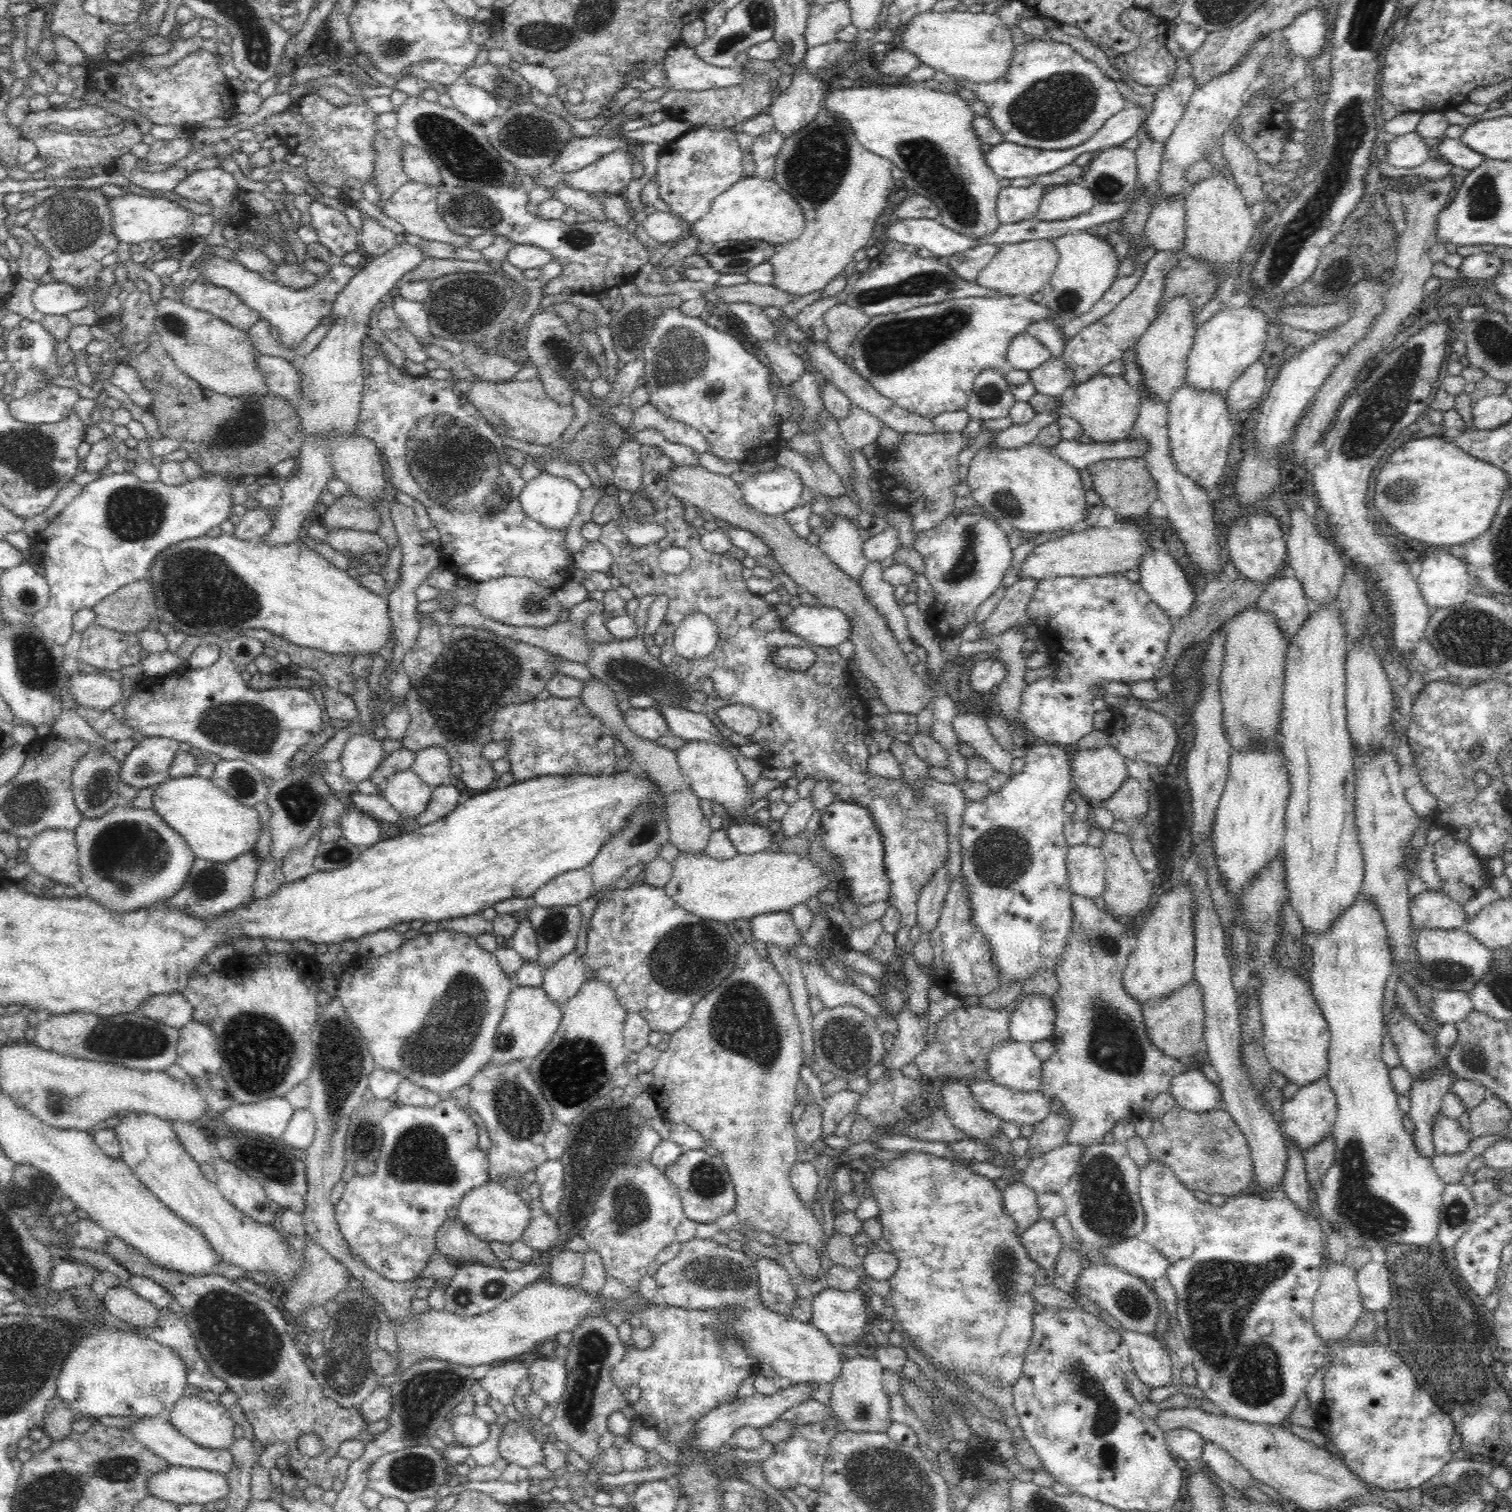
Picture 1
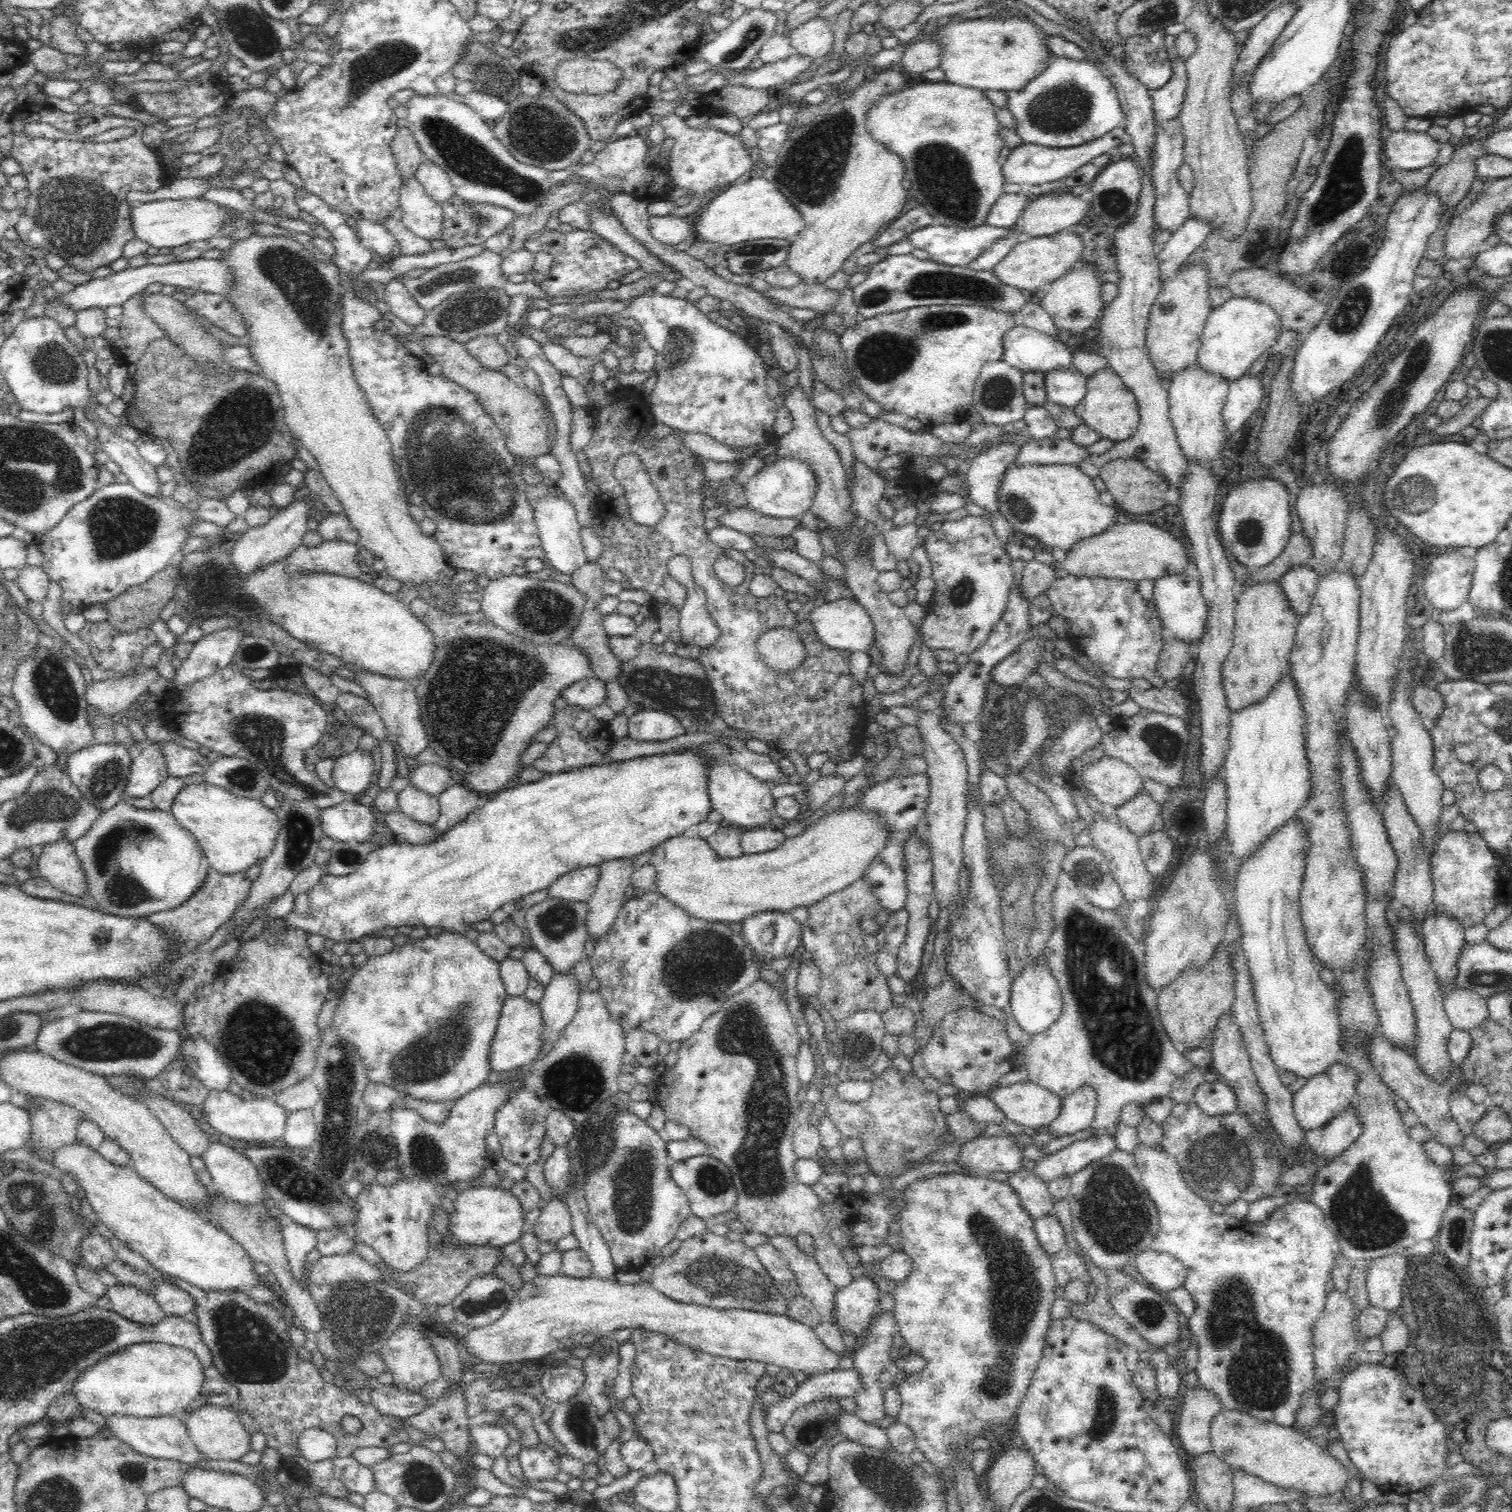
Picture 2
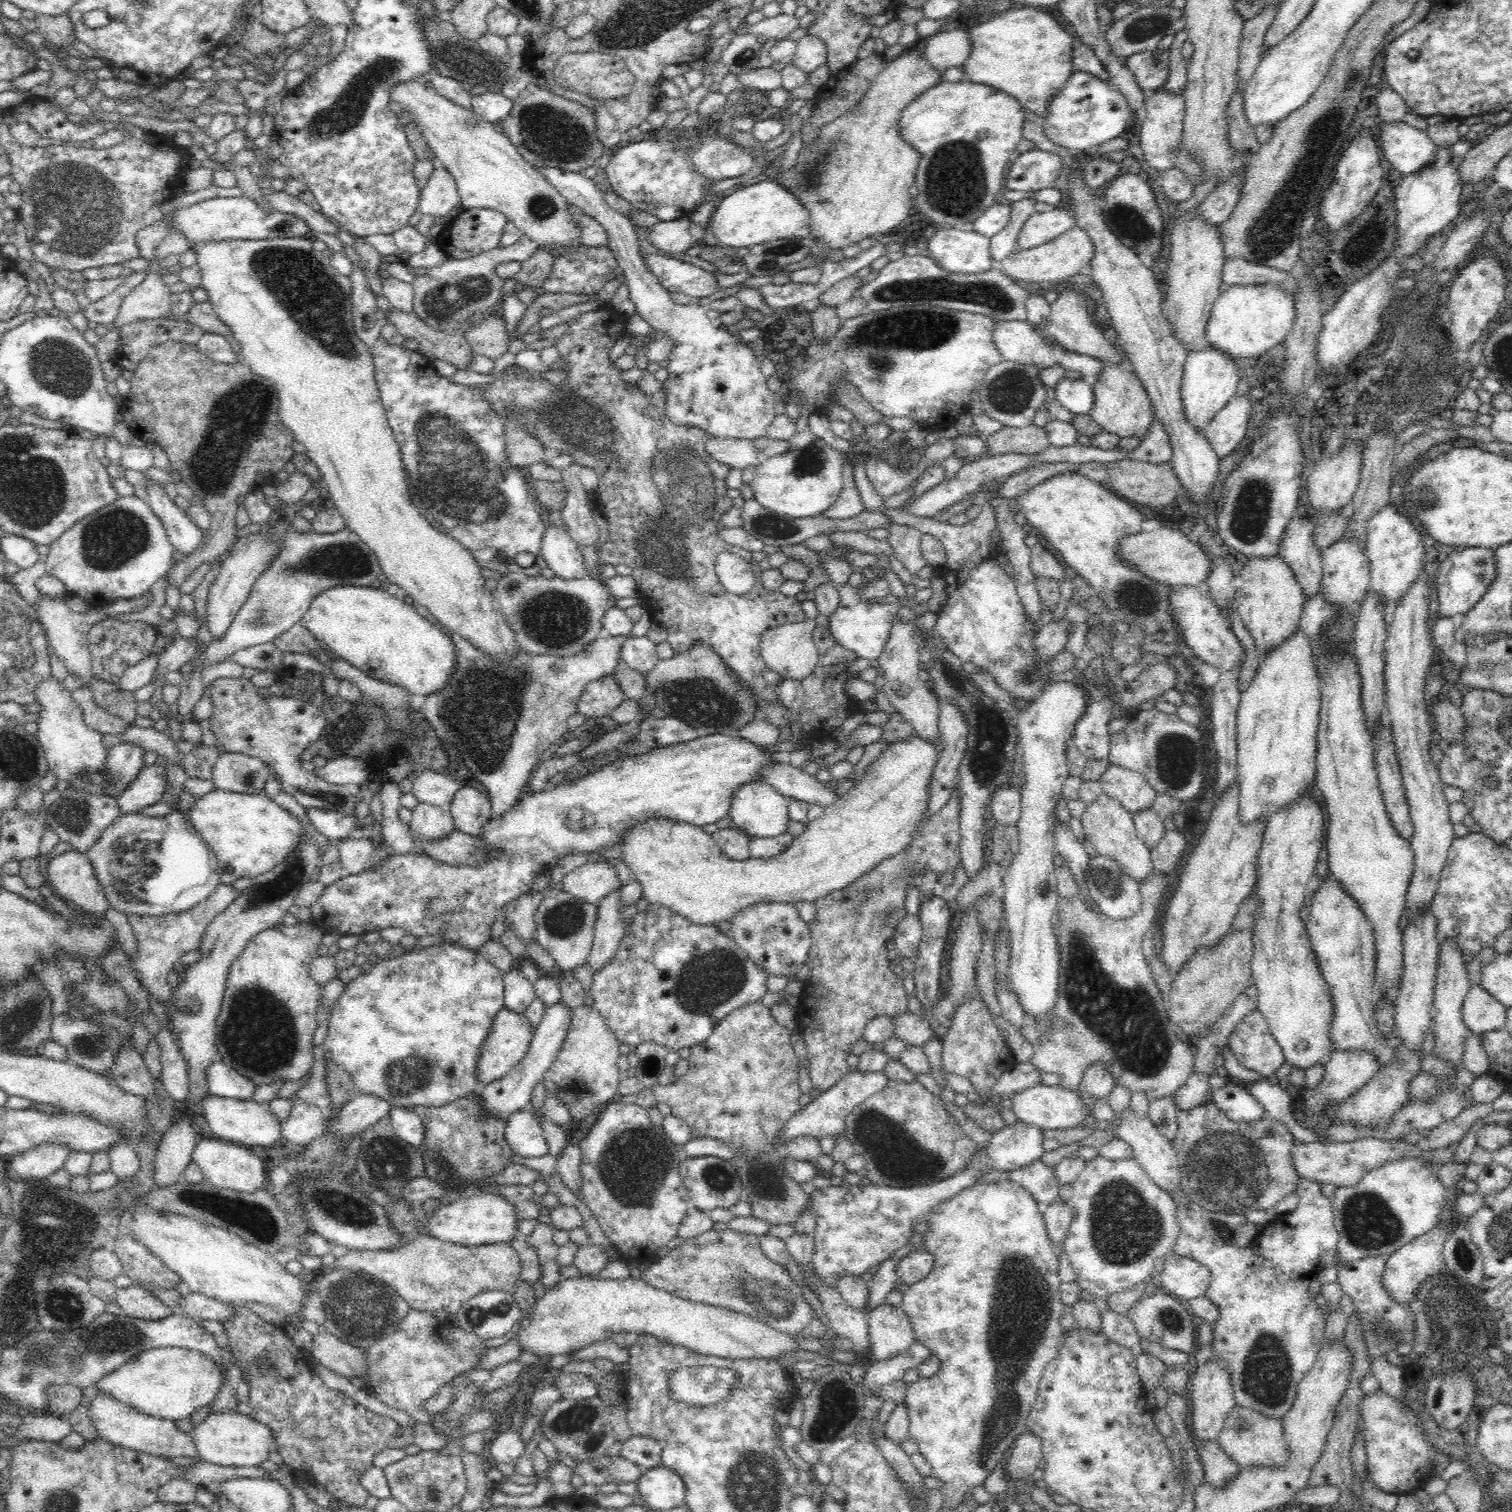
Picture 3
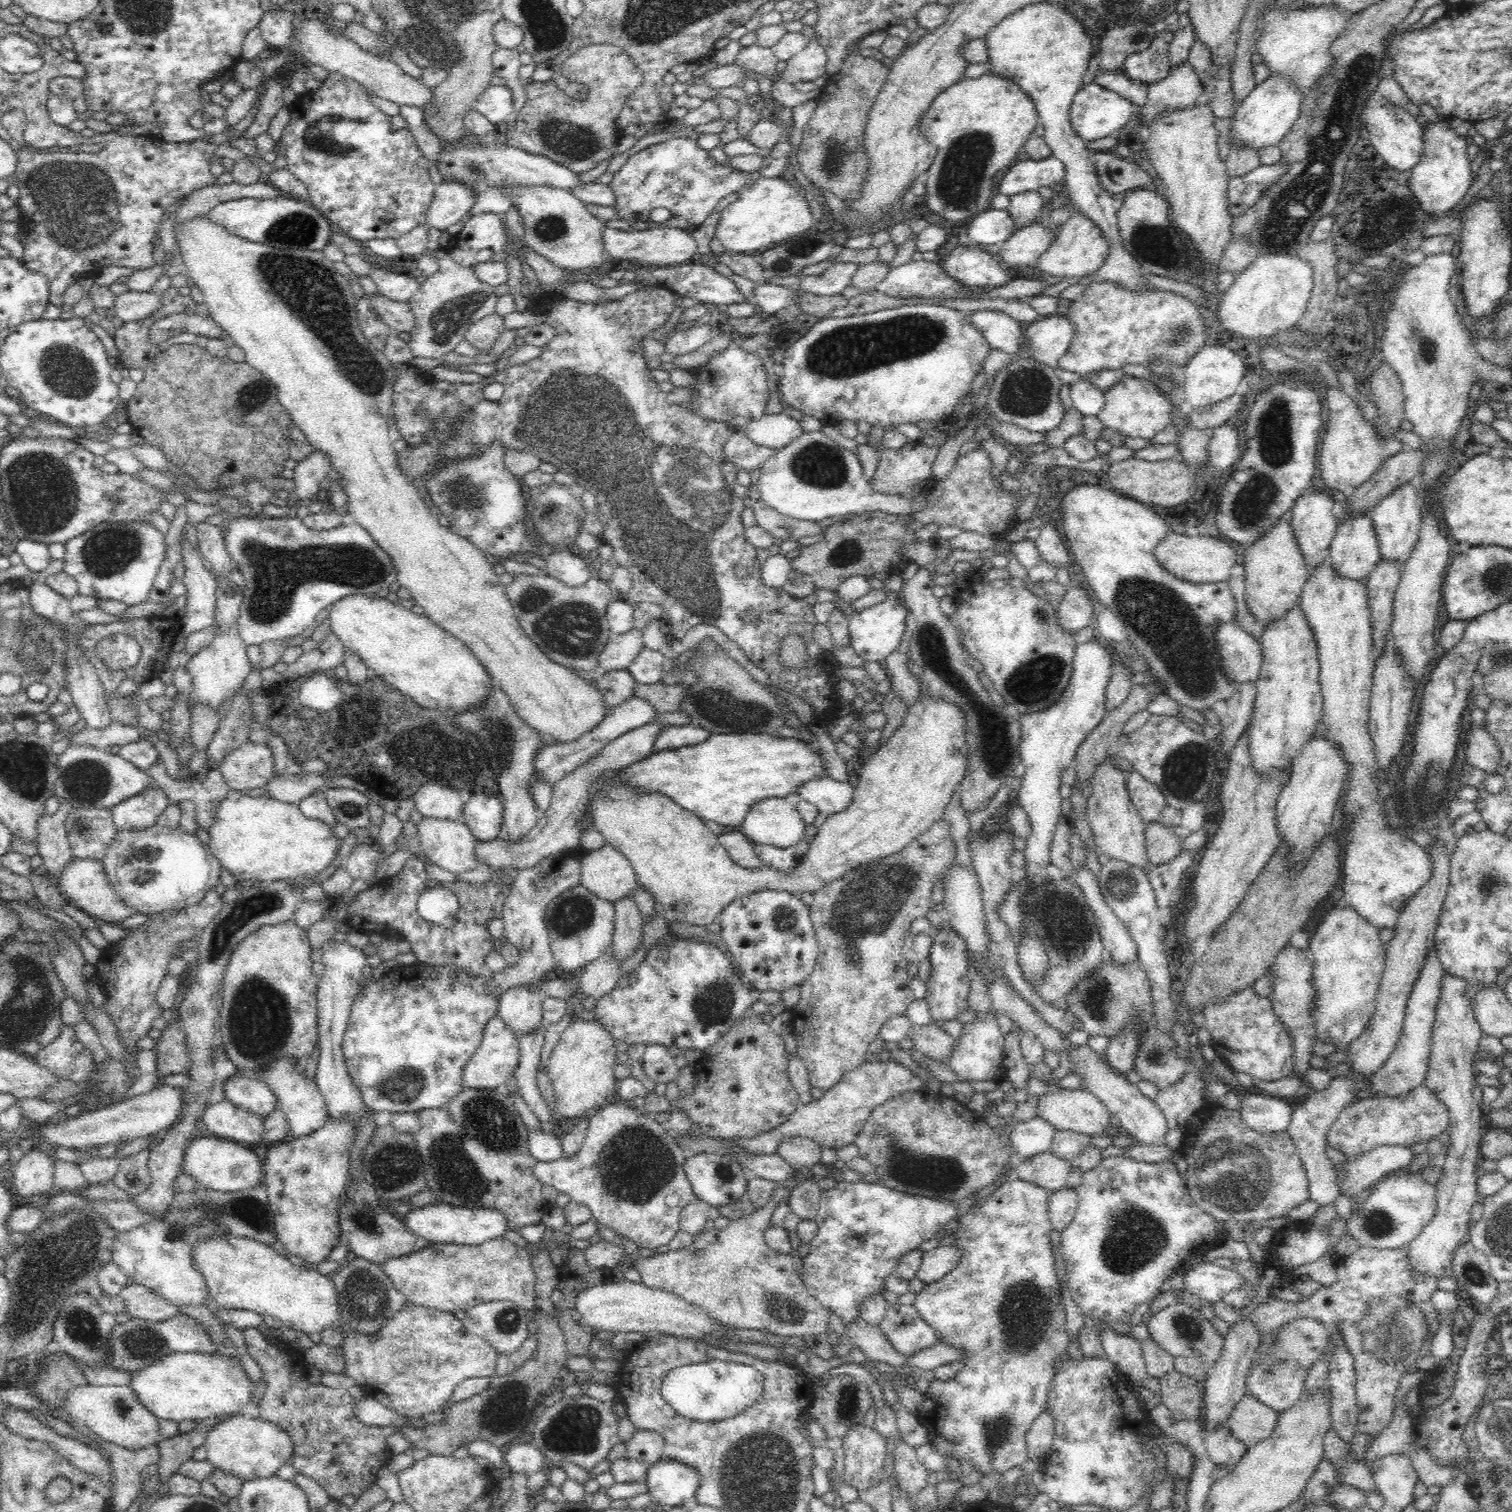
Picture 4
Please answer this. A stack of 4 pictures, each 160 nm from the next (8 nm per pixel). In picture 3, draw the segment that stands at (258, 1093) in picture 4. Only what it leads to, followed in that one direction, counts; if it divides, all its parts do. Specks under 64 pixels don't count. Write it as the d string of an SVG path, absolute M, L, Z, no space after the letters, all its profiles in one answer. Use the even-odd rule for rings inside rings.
M222 1060L210 1066L208 1086L210 1086L211 1096L244 1102L254 1102L253 1097L258 1087L242 1074L236 1074L234 1070L230 1070Z

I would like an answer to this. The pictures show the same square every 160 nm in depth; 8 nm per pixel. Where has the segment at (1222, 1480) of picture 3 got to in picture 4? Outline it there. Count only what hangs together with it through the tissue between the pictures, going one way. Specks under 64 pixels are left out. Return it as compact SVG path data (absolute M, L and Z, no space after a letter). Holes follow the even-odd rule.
M1222 1422L1218 1428L1206 1433L1205 1447L1209 1458L1216 1464L1238 1464L1248 1446L1238 1440L1227 1425Z

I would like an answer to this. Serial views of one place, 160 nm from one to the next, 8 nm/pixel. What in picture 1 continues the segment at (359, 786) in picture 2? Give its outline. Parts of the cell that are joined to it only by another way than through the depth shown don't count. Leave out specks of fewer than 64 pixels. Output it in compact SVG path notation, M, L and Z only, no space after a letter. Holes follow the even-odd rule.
M366 733L352 734L341 754L341 773L339 778L353 785L353 792L358 792L357 786L370 780L374 769L378 768L382 759L381 742Z

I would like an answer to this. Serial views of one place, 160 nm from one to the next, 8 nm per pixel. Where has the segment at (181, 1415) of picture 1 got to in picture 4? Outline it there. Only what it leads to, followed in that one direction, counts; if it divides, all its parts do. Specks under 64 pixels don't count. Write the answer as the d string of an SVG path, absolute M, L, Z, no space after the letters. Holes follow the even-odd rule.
M246 1414L219 1421L208 1432L204 1447L213 1466L242 1479L244 1482L276 1477L282 1466L293 1464L294 1443L290 1435L277 1424L250 1419Z

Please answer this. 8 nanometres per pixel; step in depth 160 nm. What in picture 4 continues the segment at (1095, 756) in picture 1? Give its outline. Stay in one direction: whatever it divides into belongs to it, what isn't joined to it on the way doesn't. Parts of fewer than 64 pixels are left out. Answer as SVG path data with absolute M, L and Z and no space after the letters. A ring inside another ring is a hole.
M1138 771L1125 775L1132 804L1138 809L1144 824L1159 822L1162 811L1168 807L1163 792Z

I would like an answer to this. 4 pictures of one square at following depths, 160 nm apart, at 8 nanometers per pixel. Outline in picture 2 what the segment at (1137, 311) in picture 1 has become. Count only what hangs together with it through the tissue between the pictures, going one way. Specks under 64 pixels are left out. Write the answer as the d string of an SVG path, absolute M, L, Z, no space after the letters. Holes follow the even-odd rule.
M1188 216L1171 234L1170 241L1158 248L1159 277L1161 282L1168 280L1180 264L1204 243L1213 226L1205 220Z

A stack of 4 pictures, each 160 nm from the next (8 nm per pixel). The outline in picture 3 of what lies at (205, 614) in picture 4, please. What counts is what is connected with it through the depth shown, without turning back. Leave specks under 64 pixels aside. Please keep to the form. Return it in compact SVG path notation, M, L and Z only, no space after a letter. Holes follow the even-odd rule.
M148 479L149 485L147 505L163 524L166 536L179 558L189 557L197 551L203 543L202 531L194 525L189 515L184 515L182 510L172 501L154 481Z

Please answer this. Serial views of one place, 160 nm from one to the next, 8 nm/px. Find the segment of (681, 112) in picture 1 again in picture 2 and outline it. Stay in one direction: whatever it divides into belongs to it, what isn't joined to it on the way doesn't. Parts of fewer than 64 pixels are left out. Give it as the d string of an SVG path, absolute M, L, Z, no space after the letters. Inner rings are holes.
M727 84L703 94L700 106L694 112L708 118L733 114L745 122L764 112L771 96L772 93L764 88Z

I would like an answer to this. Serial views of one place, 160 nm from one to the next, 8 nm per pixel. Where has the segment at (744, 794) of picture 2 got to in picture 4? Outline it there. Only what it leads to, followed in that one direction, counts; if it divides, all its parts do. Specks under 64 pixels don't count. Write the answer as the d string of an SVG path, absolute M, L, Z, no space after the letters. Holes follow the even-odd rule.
M769 798L757 802L740 829L754 844L788 848L804 840L805 826L786 798Z

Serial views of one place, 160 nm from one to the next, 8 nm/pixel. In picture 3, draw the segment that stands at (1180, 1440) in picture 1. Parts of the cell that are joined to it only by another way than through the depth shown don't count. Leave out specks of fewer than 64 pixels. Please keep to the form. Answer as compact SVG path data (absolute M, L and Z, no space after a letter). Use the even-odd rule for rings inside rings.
M1214 1357L1206 1360L1205 1364L1197 1366L1189 1390L1188 1402L1192 1405L1192 1434L1198 1440L1214 1440L1223 1429L1229 1411L1237 1406L1233 1391L1231 1374L1225 1366L1222 1357Z

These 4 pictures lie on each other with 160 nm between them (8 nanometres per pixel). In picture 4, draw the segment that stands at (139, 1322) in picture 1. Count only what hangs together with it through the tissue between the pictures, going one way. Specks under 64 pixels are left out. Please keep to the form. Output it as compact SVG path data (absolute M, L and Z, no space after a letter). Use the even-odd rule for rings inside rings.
M138 1283L126 1286L119 1295L125 1302L130 1318L162 1322L176 1316L181 1310L170 1304L161 1294Z

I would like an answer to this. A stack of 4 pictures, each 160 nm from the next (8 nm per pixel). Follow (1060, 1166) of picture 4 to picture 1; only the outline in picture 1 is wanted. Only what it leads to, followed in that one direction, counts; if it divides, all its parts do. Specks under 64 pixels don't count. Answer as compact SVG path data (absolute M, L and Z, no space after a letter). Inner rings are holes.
M1014 1180L1003 1190L1004 1209L1016 1221L1017 1231L1024 1232L1042 1219L1038 1195L1022 1181Z

